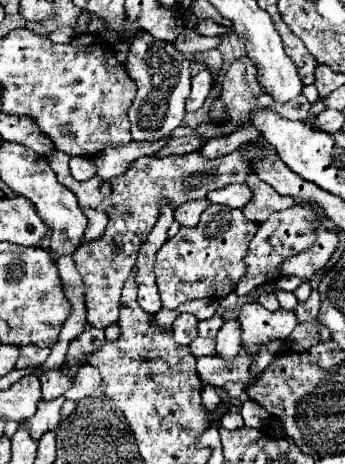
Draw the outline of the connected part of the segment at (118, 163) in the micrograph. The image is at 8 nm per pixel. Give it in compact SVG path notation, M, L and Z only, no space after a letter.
M161 139L155 143L131 141L121 147L109 147L109 151L103 151L101 155L93 157L93 163L97 163L97 177L109 183L109 179L121 175L129 167L129 163L133 163L137 157L153 155L153 151L157 153L165 143L167 139Z

